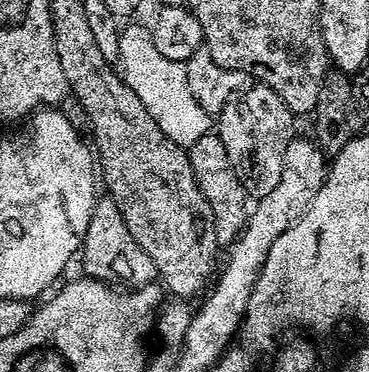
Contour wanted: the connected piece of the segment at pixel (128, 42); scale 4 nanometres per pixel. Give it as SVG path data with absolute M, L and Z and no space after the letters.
M129 27L119 35L119 71L125 80L125 84L133 90L135 97L143 101L147 113L175 141L179 146L189 148L192 143L199 141L199 137L210 134L211 117L195 101L191 88L187 86L187 73L185 64L179 61L171 61L155 49L155 41L151 41L149 27Z

